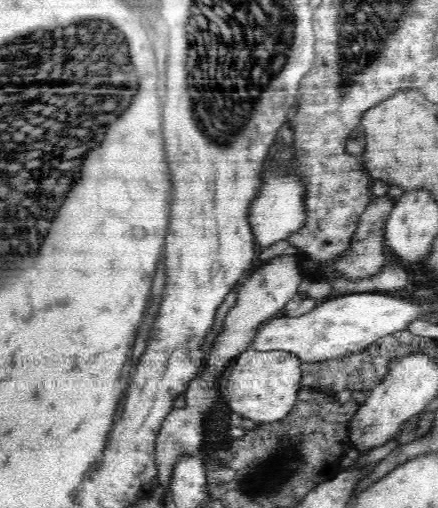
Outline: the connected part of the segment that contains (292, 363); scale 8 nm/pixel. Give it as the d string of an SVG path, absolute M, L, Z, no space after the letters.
M242 351L232 363L227 377L227 407L257 423L283 419L296 405L302 377L300 359L285 351Z

